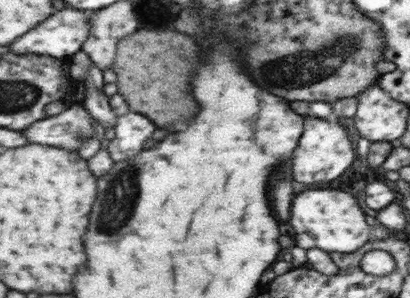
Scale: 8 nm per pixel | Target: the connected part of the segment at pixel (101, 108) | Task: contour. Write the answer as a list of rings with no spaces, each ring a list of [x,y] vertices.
[[[94,63],[85,70],[87,78],[84,83],[86,87],[85,99],[83,104],[92,112],[94,119],[104,128],[116,129],[120,122],[120,116],[113,109],[110,103],[110,97],[105,96],[103,92],[103,72],[99,66]]]

